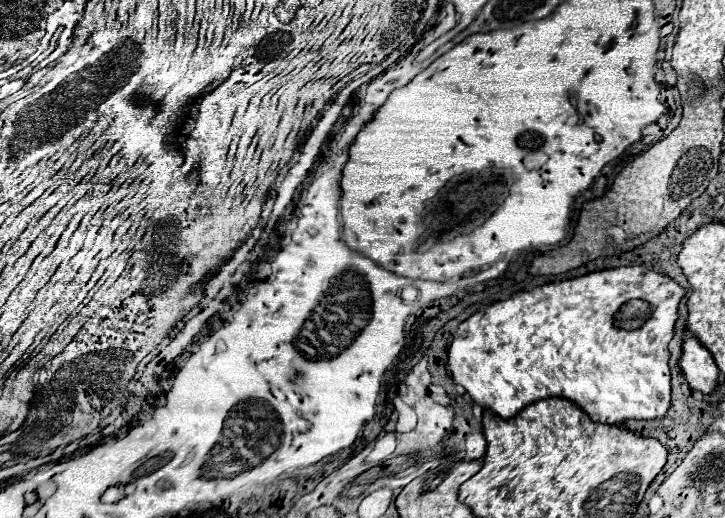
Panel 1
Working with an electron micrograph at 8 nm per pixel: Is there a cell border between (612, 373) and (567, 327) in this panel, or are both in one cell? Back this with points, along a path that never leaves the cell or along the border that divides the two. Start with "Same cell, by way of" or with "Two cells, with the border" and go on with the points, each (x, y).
Same cell, by way of (614, 364)

